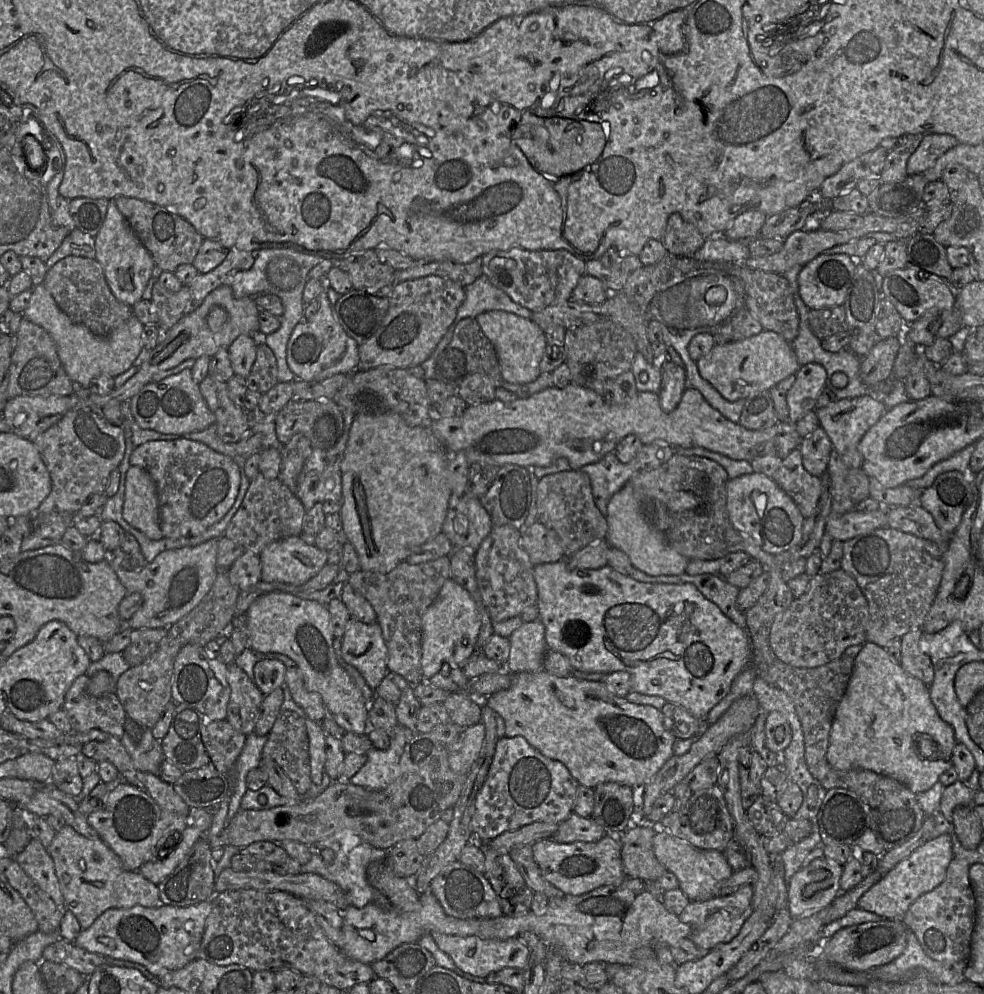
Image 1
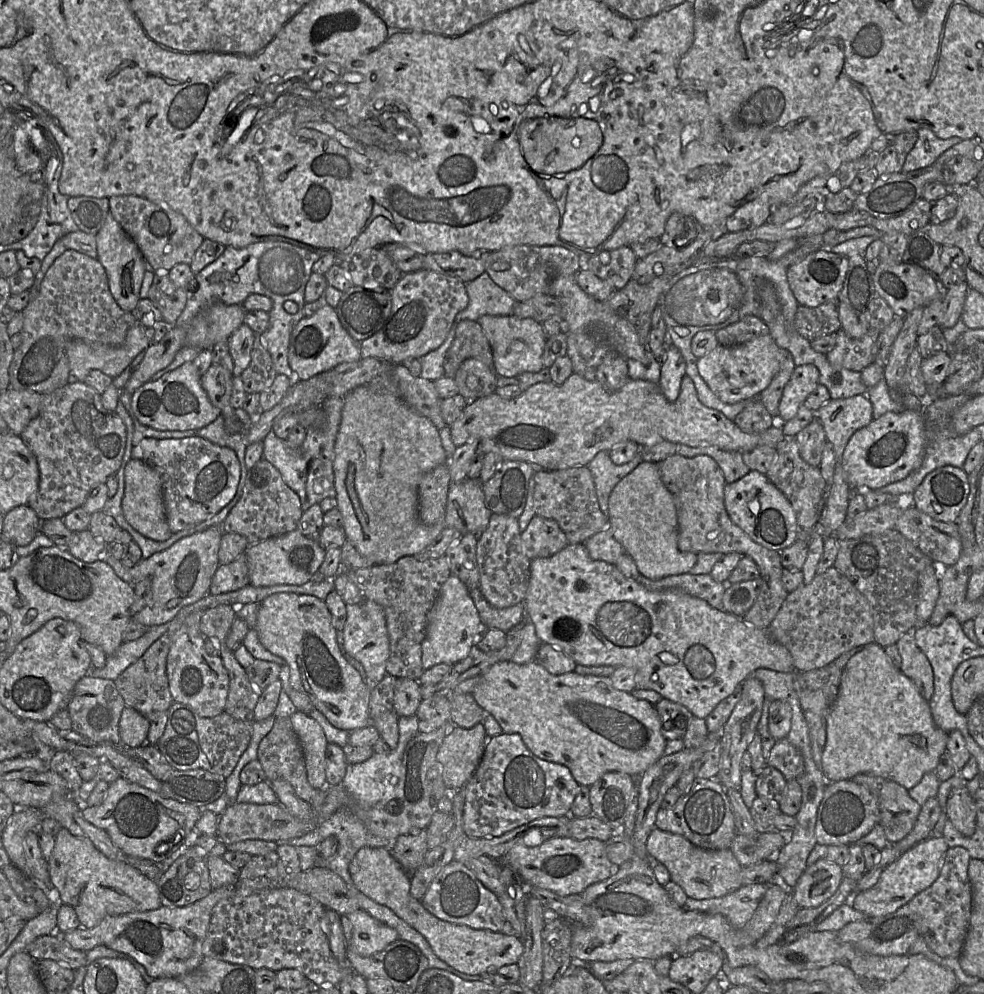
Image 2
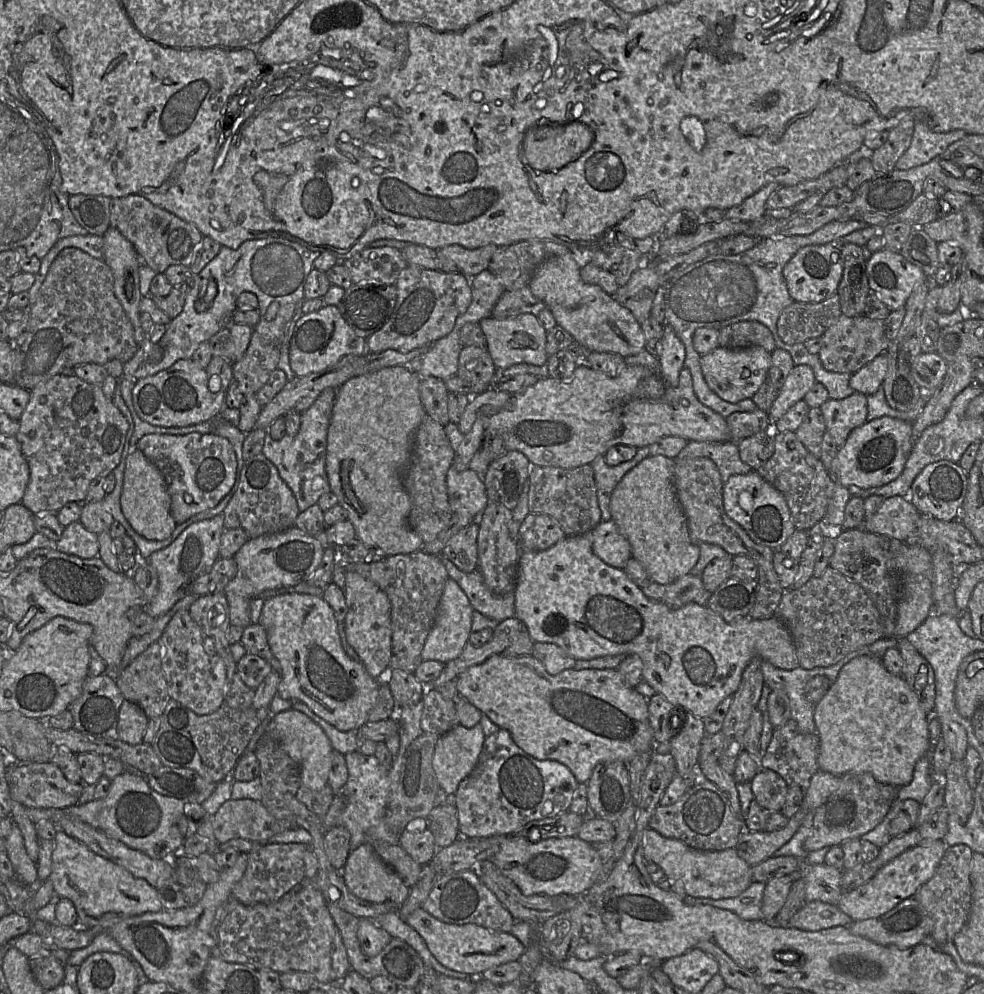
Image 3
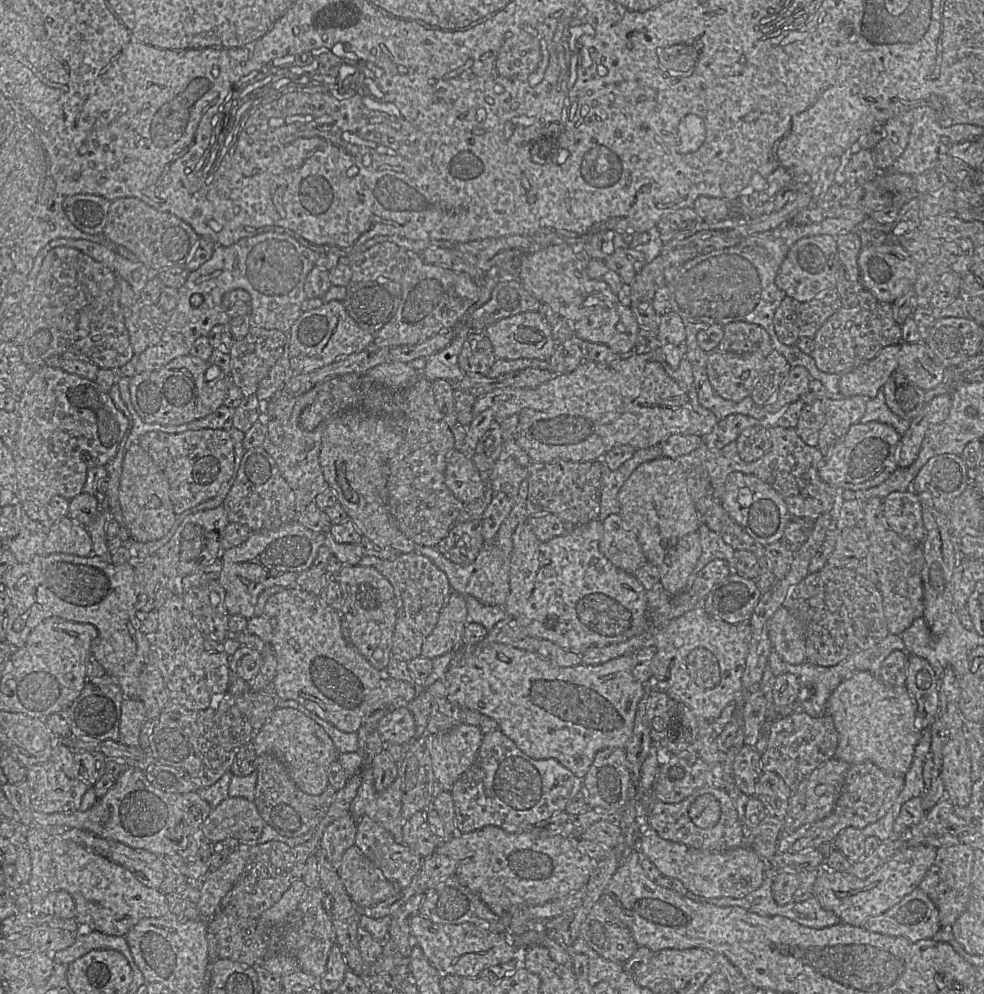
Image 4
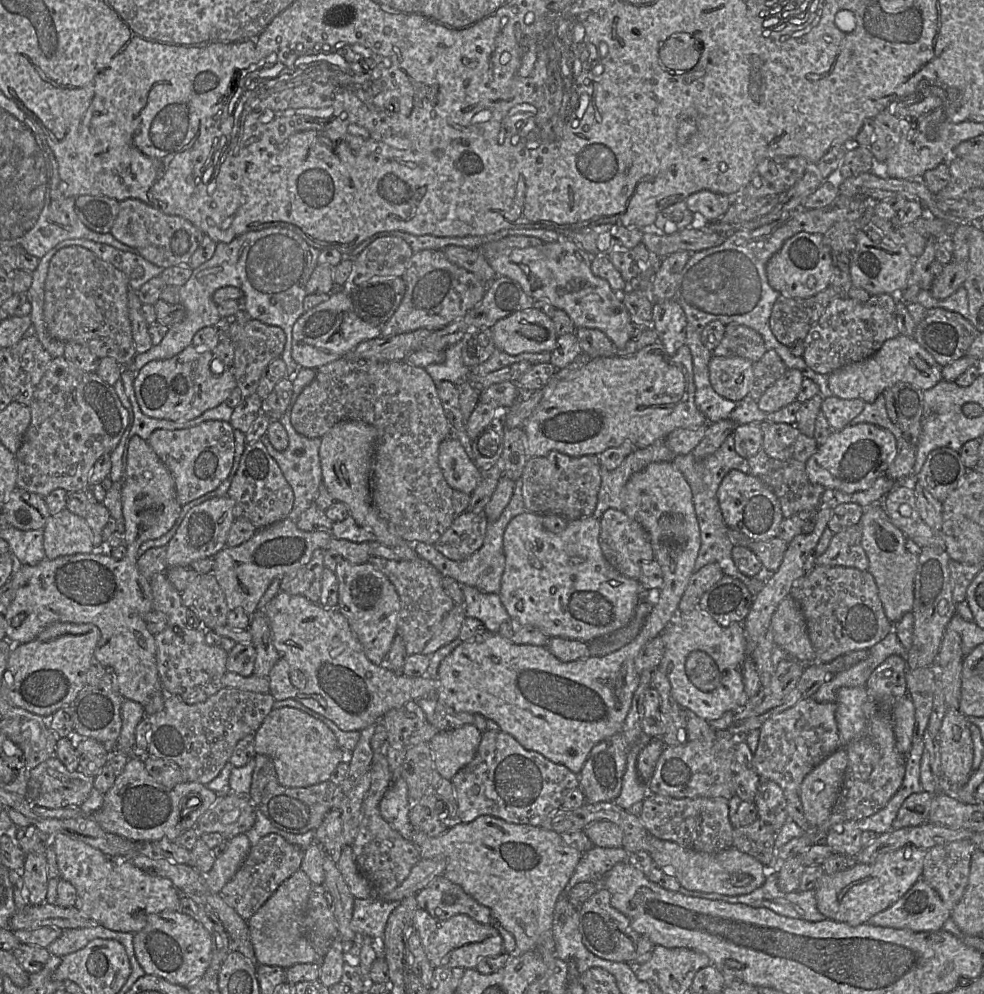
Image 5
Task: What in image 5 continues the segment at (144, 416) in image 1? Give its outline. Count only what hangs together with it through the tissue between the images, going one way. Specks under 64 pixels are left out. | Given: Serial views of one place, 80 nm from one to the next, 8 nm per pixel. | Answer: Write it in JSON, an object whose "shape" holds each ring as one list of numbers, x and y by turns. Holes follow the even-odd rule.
{"shape":[[190,345,170,359,147,363,135,374,133,381,141,411,151,418,183,422,224,403,237,383,231,368,227,367,220,375,211,372,213,358,212,351,201,351]]}

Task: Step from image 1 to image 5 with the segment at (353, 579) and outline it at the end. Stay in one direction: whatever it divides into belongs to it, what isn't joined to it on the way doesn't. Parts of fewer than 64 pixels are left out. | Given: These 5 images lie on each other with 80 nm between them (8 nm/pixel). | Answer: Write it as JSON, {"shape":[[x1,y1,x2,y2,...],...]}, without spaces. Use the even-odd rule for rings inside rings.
{"shape":[[371,556,368,563,381,571,393,584,400,600,397,634,403,639,406,654,422,653,425,645,435,635,444,617,454,607,454,601,442,586,443,575,427,560,390,560]]}

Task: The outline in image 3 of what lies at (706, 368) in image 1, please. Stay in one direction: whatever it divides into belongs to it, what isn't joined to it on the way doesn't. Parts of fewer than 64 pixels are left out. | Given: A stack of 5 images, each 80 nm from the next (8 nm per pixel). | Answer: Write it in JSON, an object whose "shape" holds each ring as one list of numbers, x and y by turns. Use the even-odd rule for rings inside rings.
{"shape":[[760,346,743,349,717,347,702,355,700,364,708,387,722,400,737,403,751,399,764,382,771,365,771,353]]}

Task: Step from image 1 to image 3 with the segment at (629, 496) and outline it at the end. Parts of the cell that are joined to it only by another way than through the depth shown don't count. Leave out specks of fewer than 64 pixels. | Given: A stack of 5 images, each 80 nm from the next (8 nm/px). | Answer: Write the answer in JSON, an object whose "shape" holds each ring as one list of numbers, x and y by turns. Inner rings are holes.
{"shape":[[661,455,648,456,627,472,611,495,610,511,619,532,628,540,632,557,638,560,648,573,650,581,669,584,690,573,696,565,700,547,691,541,687,518,677,497,673,482,675,460]]}

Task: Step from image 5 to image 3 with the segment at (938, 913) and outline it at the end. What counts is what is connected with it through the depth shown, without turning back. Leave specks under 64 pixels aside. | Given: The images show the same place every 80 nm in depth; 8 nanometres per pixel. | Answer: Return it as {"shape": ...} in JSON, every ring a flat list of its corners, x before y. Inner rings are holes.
{"shape":[[909,897,880,917,852,922,849,929,877,944,907,949,930,935,932,921,923,906]]}

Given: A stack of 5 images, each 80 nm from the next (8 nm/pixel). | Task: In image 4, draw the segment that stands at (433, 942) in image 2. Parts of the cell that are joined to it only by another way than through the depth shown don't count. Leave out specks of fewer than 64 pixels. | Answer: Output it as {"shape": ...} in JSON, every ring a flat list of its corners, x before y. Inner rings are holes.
{"shape":[[355,845,344,852,338,872,357,907,374,906,396,896,401,890,388,881],[418,913,411,919,410,928,428,961,442,974,479,977,485,968,517,960,520,956,518,948,506,934,492,932,473,923,436,923]]}

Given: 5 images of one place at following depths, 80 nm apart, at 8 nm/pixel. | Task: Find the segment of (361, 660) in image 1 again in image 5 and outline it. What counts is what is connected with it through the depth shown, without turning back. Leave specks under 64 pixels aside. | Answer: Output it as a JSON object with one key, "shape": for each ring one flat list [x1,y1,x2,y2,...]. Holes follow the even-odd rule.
{"shape":[[342,559,335,569,338,580,337,610,347,619,363,646,367,658,376,665,385,665,392,642,397,635,400,600,390,580,372,564,351,564]]}

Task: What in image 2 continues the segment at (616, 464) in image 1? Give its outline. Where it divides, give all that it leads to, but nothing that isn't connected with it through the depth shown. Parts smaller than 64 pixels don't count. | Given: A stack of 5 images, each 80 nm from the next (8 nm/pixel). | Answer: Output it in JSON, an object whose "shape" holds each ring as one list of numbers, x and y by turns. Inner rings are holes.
{"shape":[[640,450,631,461,622,465,612,462,609,451,601,451,586,465,593,477,600,509,606,517,609,513,608,502,611,492,625,476,642,462]]}

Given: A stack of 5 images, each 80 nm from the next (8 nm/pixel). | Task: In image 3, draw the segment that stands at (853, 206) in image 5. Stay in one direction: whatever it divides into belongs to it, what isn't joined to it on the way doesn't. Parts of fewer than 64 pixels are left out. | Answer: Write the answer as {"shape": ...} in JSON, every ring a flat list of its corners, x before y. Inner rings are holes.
{"shape":[[849,219,830,222,810,235,758,239,757,244,750,250,735,255,709,256,680,270,669,281,662,284,665,290,665,325,672,327,685,346,684,366,690,371,695,395,703,405,724,418,735,412,751,412,758,409,751,399,729,403,718,397,708,387,701,369,701,355,693,347,693,334,696,329,720,330,740,321,757,321,765,325,772,334,775,347,787,351,795,366,807,365,813,369,815,381,825,386,829,399,840,400,855,393,849,385,851,374,827,371,819,356,809,353,803,343,792,345,784,343,777,333,777,321,783,309,794,302,782,272,796,252,808,245,836,245,837,241,844,236,866,226,869,225]]}

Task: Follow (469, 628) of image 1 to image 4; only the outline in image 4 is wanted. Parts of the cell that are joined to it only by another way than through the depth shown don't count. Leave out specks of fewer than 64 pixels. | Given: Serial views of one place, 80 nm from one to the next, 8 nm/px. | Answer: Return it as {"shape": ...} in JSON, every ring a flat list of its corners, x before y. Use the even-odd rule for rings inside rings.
{"shape":[[453,590,440,612,436,626,422,645,421,656,433,660,463,647,462,638,466,625,465,596]]}

